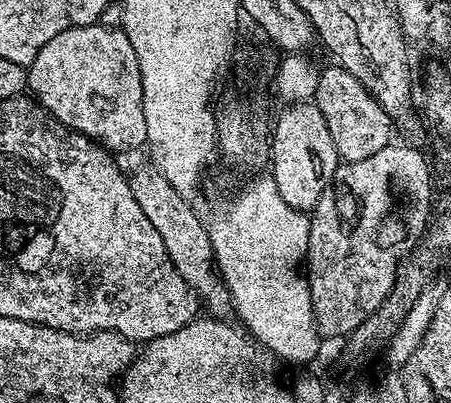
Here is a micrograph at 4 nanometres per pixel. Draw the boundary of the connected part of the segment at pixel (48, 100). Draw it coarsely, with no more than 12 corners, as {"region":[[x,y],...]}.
{"region":[[73,27],[27,69],[30,96],[112,154],[147,140],[122,28]]}

